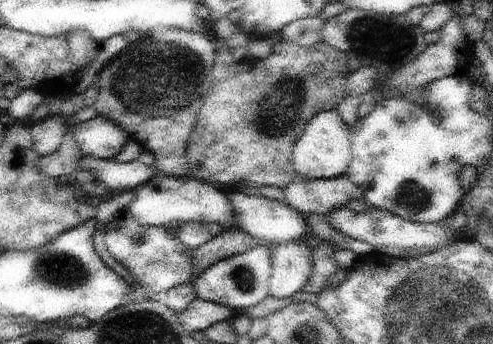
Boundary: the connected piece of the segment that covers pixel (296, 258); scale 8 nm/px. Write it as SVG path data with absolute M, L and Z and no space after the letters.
M293 240L272 251L272 274L269 294L284 299L302 291L313 276L314 242Z

